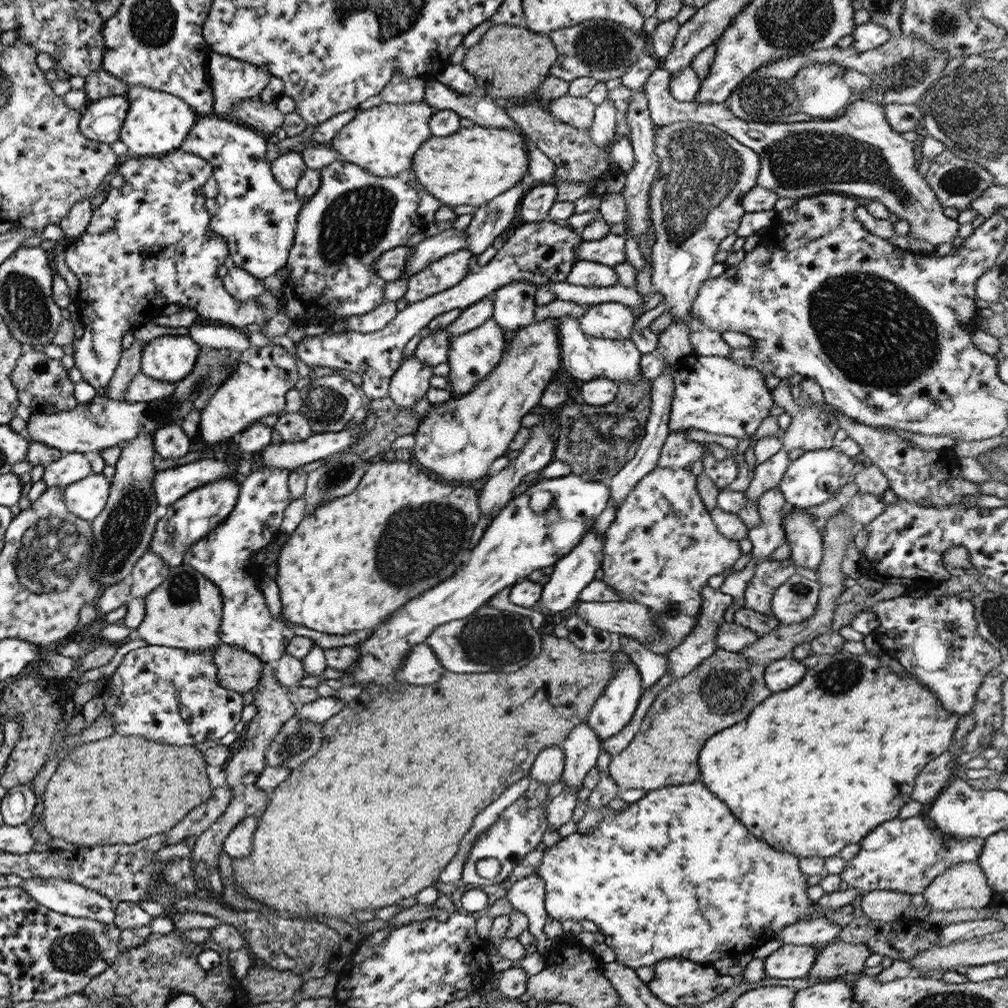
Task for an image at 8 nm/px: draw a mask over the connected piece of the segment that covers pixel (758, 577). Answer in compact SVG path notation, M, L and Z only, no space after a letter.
M768 559L756 566L754 576L748 581L744 593L747 608L755 612L772 615L772 599L775 590L792 575L796 575L796 562L789 559Z

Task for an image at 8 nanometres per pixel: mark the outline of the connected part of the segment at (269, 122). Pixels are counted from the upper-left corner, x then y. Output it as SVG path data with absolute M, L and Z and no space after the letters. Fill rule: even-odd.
M245 98L234 108L230 119L257 130L262 134L275 133L282 127L284 114L275 103L266 104L257 98Z

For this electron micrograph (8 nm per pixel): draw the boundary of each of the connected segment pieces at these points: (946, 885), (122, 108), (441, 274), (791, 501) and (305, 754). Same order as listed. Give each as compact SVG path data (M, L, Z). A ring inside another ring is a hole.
M959 862L945 868L924 890L930 910L951 911L984 908L993 898L993 890L979 862Z
M125 94L91 101L83 110L79 131L90 141L110 145L120 140L120 131L128 107Z
M462 249L438 258L408 280L408 290L403 297L406 298L408 303L418 302L456 286L469 274L468 265L470 265L472 257L473 252L471 250Z
M837 446L805 452L788 465L782 480L778 484L785 496L787 506L810 508L835 498L841 488L852 480L851 475L858 461L858 459L842 453Z
M295 712L273 737L266 750L265 763L267 766L285 766L293 771L318 753L323 740L323 724L306 721L300 725Z

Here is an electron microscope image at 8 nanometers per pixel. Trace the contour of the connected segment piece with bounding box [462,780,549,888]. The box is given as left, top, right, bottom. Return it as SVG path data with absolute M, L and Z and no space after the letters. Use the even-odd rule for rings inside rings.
M530 781L526 792L516 799L514 804L507 806L494 822L491 828L485 829L471 845L468 858L463 866L463 883L478 885L480 888L491 886L494 883L502 883L512 872L514 867L527 856L528 853L536 850L536 846L543 842L543 834L549 828L547 815L545 814L545 800L547 799L548 784L538 781ZM482 858L496 858L501 864L501 870L494 878L487 880L476 873L476 862Z

